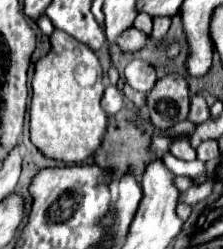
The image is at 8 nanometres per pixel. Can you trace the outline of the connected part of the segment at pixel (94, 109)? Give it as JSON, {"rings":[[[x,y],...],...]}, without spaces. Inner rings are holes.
{"rings":[[[54,29],[50,35],[50,53],[36,61],[32,85],[32,103],[30,103],[30,139],[32,143],[50,159],[64,163],[82,163],[90,157],[106,131],[108,115],[100,107],[103,71],[96,55],[90,47],[82,45],[67,33]],[[48,85],[58,85],[60,91]]]}

